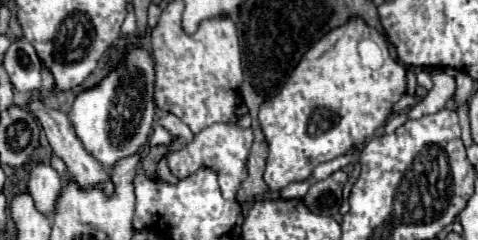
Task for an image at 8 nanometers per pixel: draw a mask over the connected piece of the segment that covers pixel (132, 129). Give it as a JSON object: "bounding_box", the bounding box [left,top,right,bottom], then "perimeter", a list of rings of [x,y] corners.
{"bounding_box":[70,45,154,169],"perimeter":[[[130,45],[126,59],[100,85],[76,97],[70,121],[84,149],[106,169],[112,169],[120,159],[140,153],[142,145],[148,143],[154,127],[154,109],[154,63],[146,49]]]}

